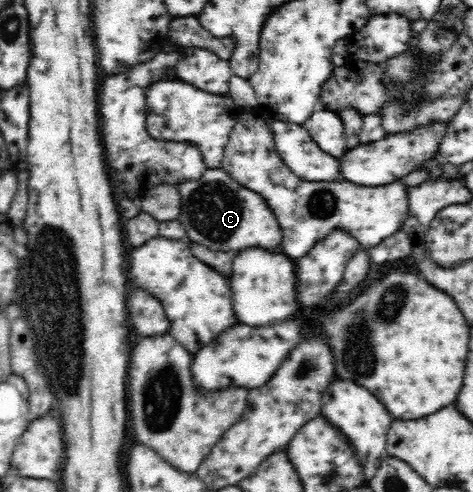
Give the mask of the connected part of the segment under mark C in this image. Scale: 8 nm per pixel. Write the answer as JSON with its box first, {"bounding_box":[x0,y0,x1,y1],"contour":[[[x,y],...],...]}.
{"bounding_box":[177,167,282,254],"contour":[[[207,167],[199,180],[182,182],[177,188],[182,202],[182,213],[178,220],[184,226],[188,241],[210,247],[212,251],[234,254],[250,248],[271,252],[280,250],[282,232],[264,198],[240,186],[222,167]]]}

